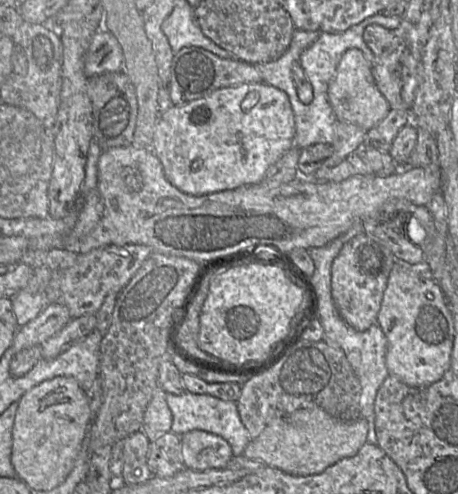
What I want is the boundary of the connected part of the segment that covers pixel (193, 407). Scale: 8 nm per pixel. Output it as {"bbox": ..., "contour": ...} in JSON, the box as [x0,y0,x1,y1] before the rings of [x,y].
{"bbox":[166,391,251,456],"contour":[[[185,391],[181,395],[166,393],[166,402],[172,413],[170,432],[182,436],[192,430],[203,430],[226,440],[234,456],[243,455],[245,447],[251,441],[250,435],[242,423],[235,402],[224,401],[208,394],[193,394]]]}

